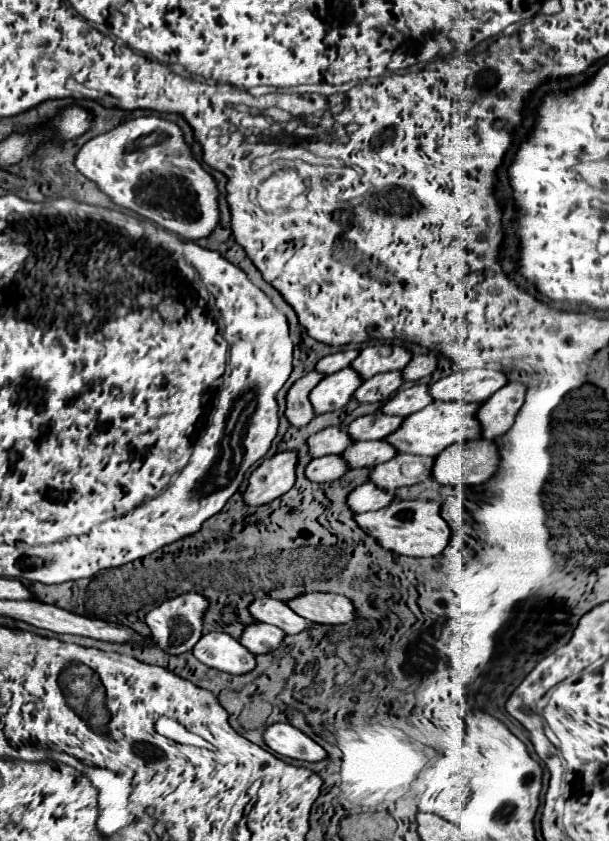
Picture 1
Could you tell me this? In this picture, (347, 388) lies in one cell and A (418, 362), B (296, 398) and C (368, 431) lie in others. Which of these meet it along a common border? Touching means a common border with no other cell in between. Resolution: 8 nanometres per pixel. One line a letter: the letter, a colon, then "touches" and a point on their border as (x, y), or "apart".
A: apart
B: touches (311, 391)
C: apart

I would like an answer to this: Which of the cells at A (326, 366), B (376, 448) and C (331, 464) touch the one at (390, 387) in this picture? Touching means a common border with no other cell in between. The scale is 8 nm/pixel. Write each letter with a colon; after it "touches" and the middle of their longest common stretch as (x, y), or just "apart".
A: apart
B: apart
C: apart

